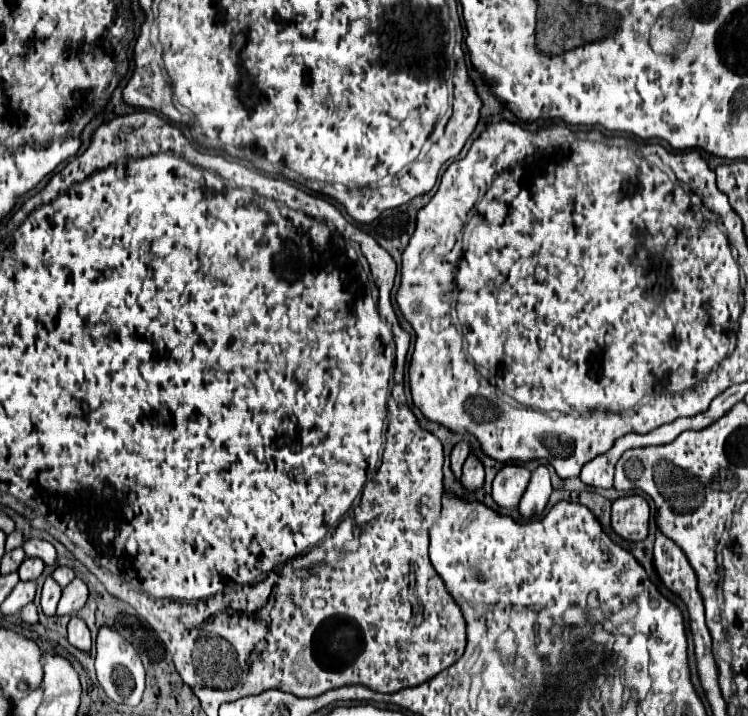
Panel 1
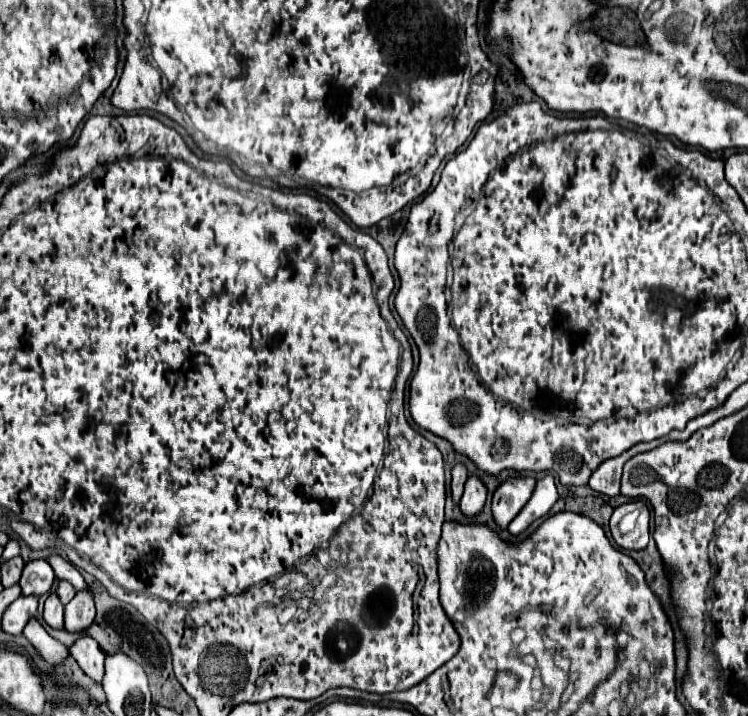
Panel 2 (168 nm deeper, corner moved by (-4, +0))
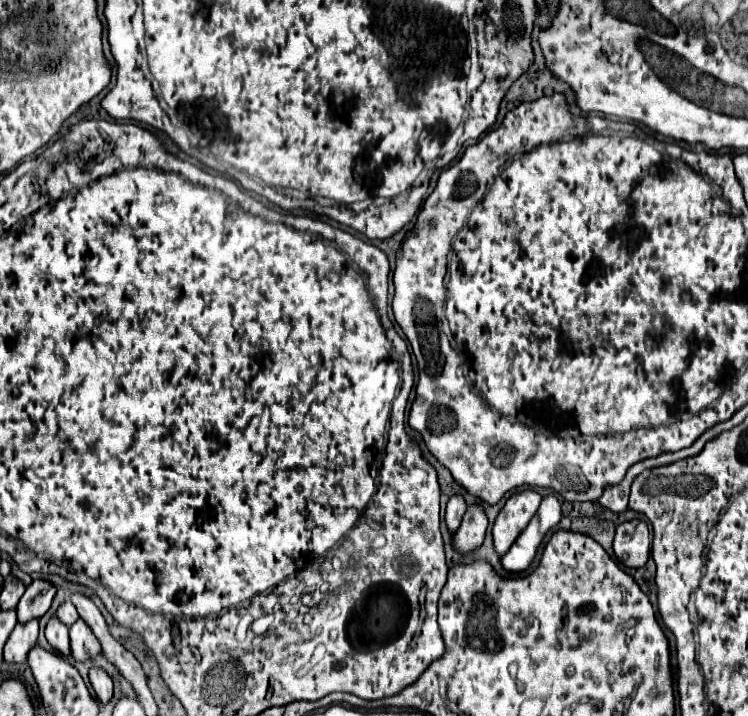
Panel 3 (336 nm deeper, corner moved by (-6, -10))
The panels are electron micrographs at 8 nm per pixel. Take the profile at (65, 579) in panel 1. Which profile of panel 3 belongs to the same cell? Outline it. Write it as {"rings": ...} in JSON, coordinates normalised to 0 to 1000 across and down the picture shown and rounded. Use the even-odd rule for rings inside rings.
{"rings":[[[88,839],[88,842],[83,842],[83,845],[78,848],[75,862],[78,862],[78,865],[86,870],[86,873],[91,873],[91,876],[107,865],[107,859],[104,859],[102,848],[99,848],[94,839]]]}

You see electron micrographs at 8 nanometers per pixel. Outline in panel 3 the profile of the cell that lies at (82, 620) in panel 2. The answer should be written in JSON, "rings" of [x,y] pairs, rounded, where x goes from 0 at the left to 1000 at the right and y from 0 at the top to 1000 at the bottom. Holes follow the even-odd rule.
{"rings":[[[110,865],[94,876],[94,898],[96,898],[96,918],[102,923],[123,920],[136,909],[131,892],[120,884],[120,876]]]}

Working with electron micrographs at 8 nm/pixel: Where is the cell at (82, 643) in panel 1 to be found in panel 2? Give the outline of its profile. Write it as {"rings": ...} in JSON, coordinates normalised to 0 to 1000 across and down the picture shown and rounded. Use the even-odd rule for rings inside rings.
{"rings":[[[110,887],[99,895],[96,904],[91,904],[91,912],[104,923],[104,929],[110,932],[110,937],[123,946],[128,954],[136,951],[136,940],[139,940],[139,912],[136,906],[131,904],[131,898],[118,890],[118,887]]]}

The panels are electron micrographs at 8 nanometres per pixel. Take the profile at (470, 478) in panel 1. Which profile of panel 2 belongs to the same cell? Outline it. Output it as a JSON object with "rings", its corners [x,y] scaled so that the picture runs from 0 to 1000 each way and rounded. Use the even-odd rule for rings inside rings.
{"rings":[[[628,663],[620,680],[620,691],[615,697],[618,716],[626,722],[636,719],[647,708],[647,700],[650,700],[650,677],[639,663]]]}

